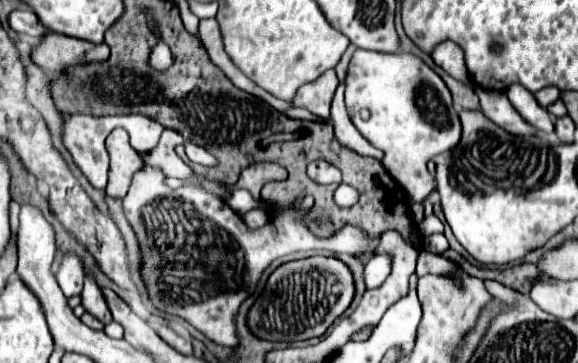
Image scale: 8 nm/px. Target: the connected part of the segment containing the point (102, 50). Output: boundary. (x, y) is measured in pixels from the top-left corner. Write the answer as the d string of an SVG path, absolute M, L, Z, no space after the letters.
M51 31L45 33L45 41L41 41L31 53L33 63L37 63L43 71L53 71L53 73L61 73L69 65L105 61L107 57L109 57L107 43L93 45L91 41Z

